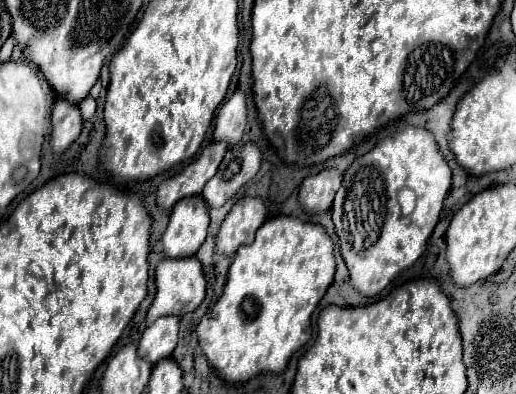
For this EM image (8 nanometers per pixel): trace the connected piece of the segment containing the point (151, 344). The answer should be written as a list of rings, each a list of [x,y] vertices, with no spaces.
[[[163,316],[149,326],[139,342],[139,356],[147,358],[147,362],[157,364],[163,358],[169,358],[177,346],[177,330],[179,318],[177,316]]]

